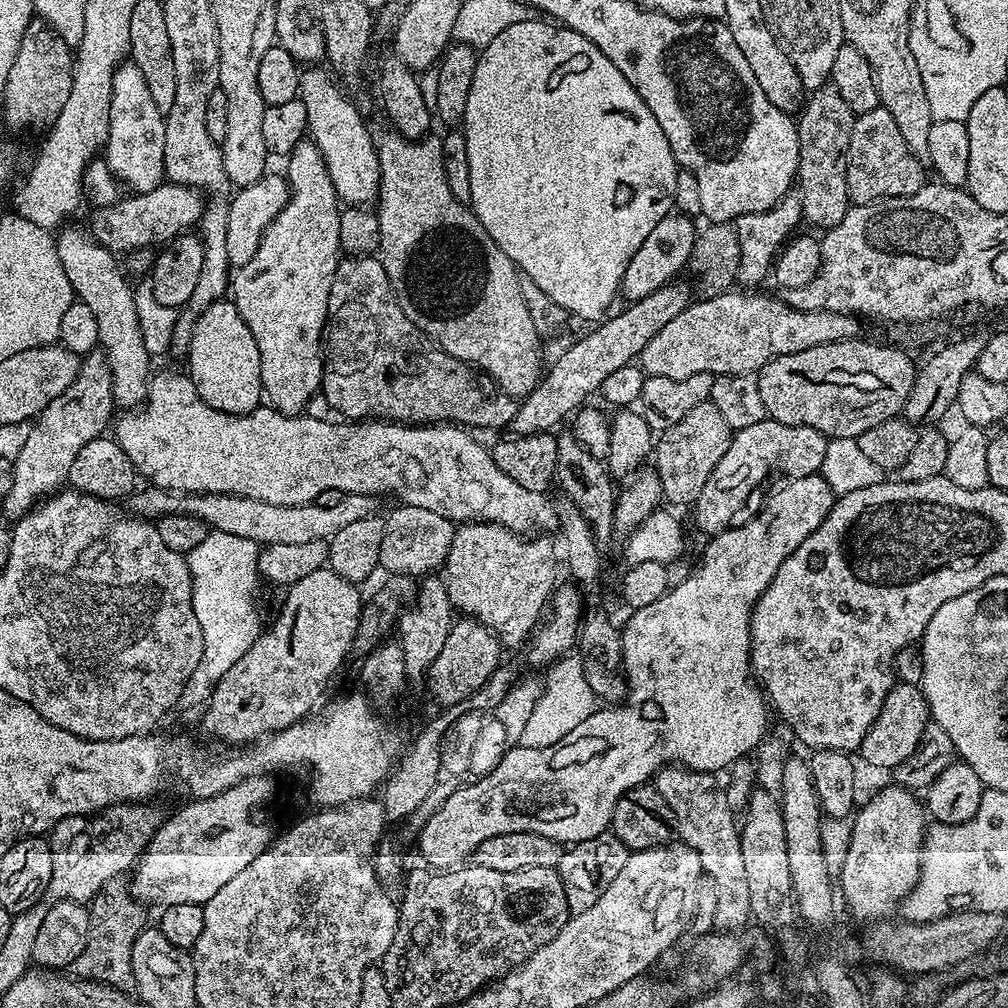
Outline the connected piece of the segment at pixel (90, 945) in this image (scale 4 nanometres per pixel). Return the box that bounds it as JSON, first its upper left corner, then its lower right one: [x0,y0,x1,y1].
[74,882,149,993]

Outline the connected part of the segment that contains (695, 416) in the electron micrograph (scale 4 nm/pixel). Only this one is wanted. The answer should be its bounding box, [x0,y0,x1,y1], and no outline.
[654,402,734,505]

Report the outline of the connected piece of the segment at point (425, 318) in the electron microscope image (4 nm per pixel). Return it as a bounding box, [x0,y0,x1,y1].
[378,134,542,398]

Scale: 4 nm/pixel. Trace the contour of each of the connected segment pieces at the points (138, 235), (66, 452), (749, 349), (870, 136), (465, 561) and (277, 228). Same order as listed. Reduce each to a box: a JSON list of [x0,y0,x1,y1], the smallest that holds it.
[[90,182,205,254],[2,350,113,521],[638,290,861,378],[846,107,925,205],[442,522,558,649],[230,138,342,416]]

